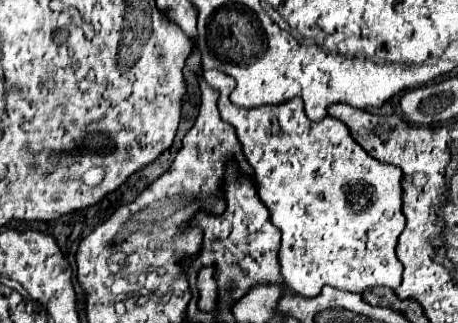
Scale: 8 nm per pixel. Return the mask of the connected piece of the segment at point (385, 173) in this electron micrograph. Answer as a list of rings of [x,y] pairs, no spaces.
[[[203,71],[203,77],[207,83],[211,83],[211,87],[215,87],[219,91],[219,111],[223,121],[227,121],[229,125],[233,125],[239,143],[243,147],[243,155],[247,157],[247,163],[253,167],[255,171],[255,181],[257,181],[257,193],[261,197],[261,201],[265,201],[269,213],[271,213],[271,221],[275,227],[281,229],[283,237],[281,237],[281,251],[279,251],[279,263],[281,263],[281,273],[285,279],[285,287],[289,287],[295,293],[301,293],[305,297],[315,297],[321,293],[323,285],[331,285],[337,289],[347,289],[353,293],[361,293],[363,289],[371,289],[375,285],[385,285],[396,289],[402,280],[403,266],[396,256],[397,237],[403,231],[405,225],[405,217],[401,211],[401,171],[399,167],[393,165],[383,165],[381,161],[375,161],[373,157],[367,157],[367,153],[363,153],[363,149],[359,149],[359,145],[355,145],[355,141],[351,141],[351,135],[347,133],[345,125],[339,125],[339,121],[335,121],[333,117],[325,117],[321,121],[309,121],[307,115],[303,113],[303,101],[299,101],[299,97],[293,97],[281,105],[263,105],[263,107],[253,107],[253,109],[243,109],[231,103],[229,95],[235,87],[233,77],[225,75],[223,71]]]

